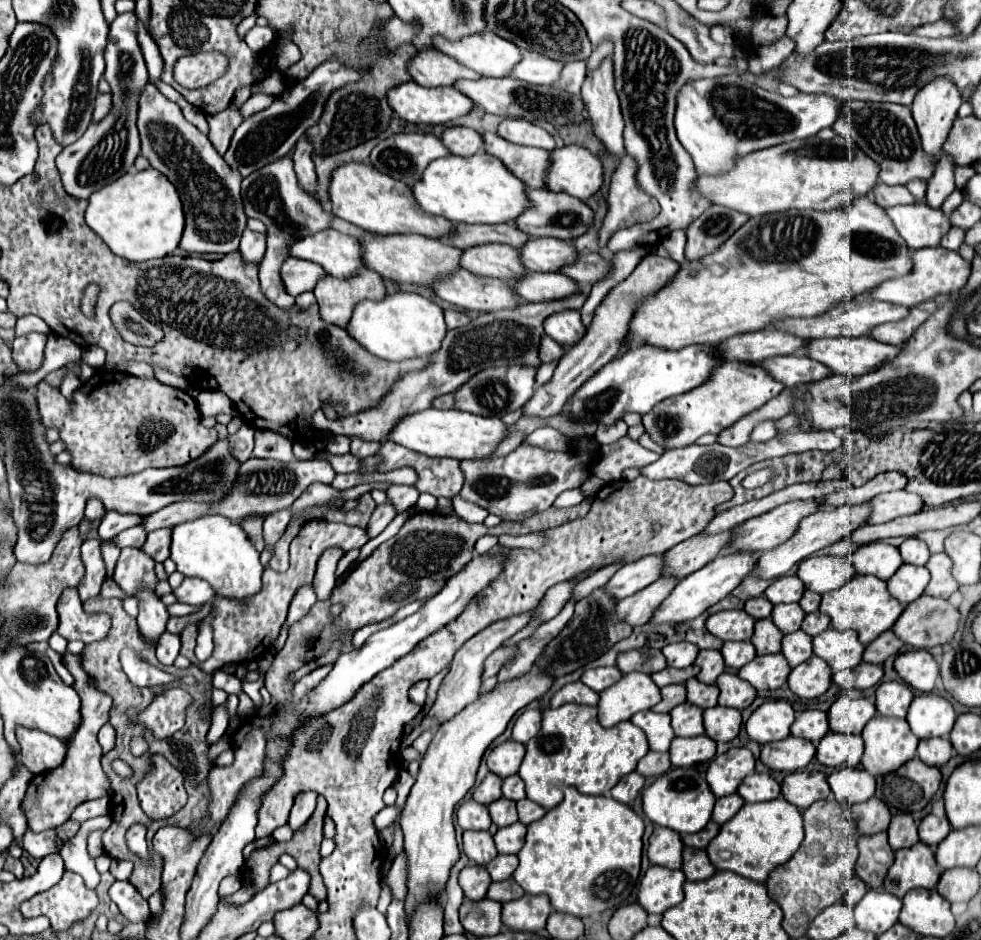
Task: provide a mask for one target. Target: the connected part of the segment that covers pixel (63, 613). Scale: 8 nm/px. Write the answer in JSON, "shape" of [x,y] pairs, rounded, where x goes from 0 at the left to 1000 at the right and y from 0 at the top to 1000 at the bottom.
{"shape":[[[67,626],[63,630],[59,638],[59,653],[61,653],[59,674],[63,674],[67,681],[84,681],[86,685],[94,685],[104,681],[112,670],[110,653],[86,651],[77,626]]]}

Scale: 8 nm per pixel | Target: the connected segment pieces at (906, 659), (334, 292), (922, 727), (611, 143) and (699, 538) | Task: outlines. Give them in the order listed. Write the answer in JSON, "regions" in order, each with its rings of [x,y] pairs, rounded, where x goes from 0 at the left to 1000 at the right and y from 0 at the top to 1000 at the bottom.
{"regions":[[[[926,691],[922,696],[915,696],[911,702],[911,713],[926,730],[938,736],[950,736],[958,719],[954,702],[944,691]]],[[[371,285],[365,294],[359,294],[355,298],[332,294],[322,302],[320,313],[328,340],[353,349],[359,338],[361,326],[369,319],[391,319],[393,304],[385,289]]],[[[938,738],[930,745],[924,766],[936,785],[964,785],[972,772],[975,757],[964,743],[954,738]]],[[[618,60],[612,70],[597,81],[593,89],[593,104],[606,143],[616,151],[620,162],[632,170],[632,164],[636,162],[636,128],[626,96],[626,68],[622,60]]],[[[748,564],[732,566],[732,568],[709,568],[691,581],[683,583],[677,589],[677,613],[699,615],[701,611],[714,606],[726,598],[734,587],[738,587],[746,574]]]]}

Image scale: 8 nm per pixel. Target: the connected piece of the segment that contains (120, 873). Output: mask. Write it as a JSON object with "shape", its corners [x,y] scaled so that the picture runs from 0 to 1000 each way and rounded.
{"shape":[[[114,915],[112,919],[112,928],[118,936],[130,936],[135,930],[135,917],[122,917],[122,915]]]}

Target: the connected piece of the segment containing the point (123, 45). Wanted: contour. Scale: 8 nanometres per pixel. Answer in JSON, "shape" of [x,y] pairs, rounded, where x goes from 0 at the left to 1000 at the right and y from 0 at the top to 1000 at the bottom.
{"shape":[[[120,15],[112,26],[110,47],[108,47],[108,77],[106,85],[114,94],[114,115],[102,130],[92,130],[90,138],[82,149],[67,155],[57,168],[57,177],[61,181],[65,202],[75,211],[92,211],[96,200],[106,200],[112,194],[126,187],[135,181],[139,164],[143,164],[143,147],[139,136],[141,126],[141,106],[151,89],[151,74],[139,43],[139,15]]]}

